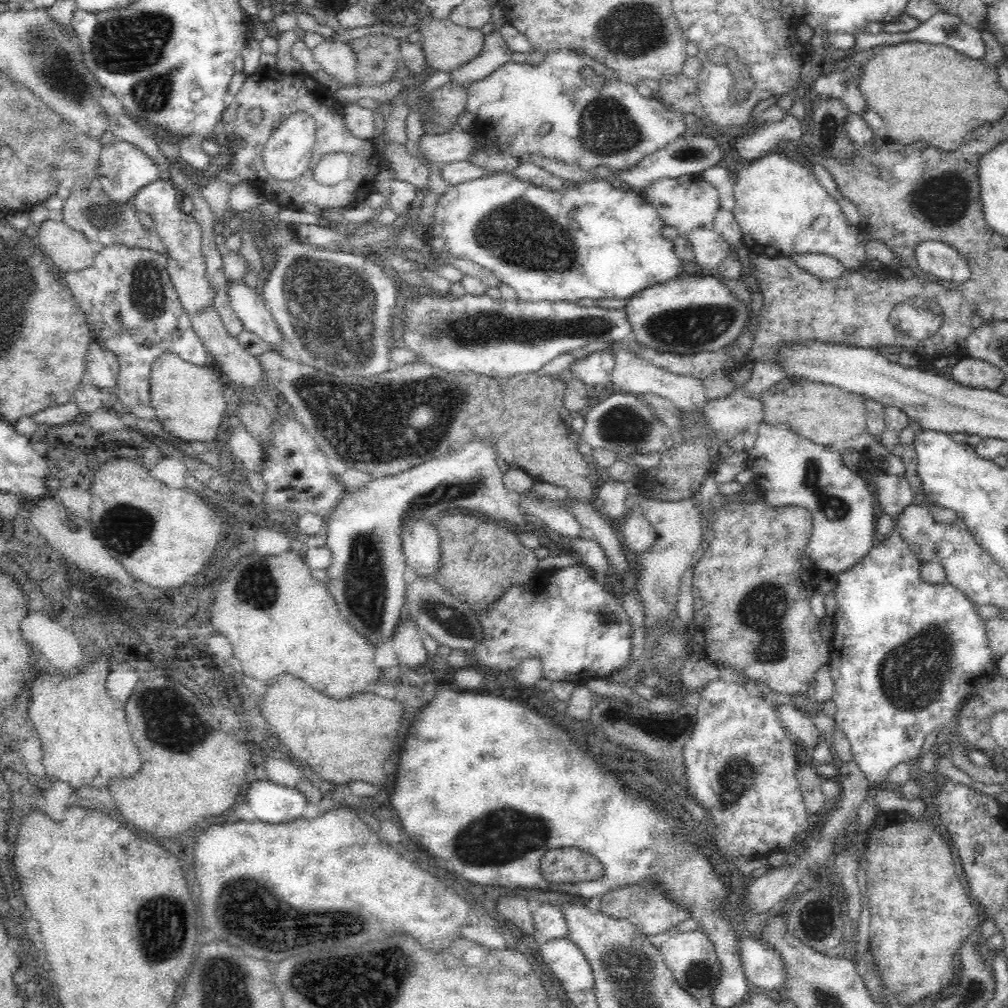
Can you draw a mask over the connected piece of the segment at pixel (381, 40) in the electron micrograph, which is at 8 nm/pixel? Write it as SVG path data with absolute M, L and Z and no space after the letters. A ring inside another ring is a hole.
M366 36L361 40L352 40L349 46L356 53L362 85L373 87L391 81L396 64L402 62L396 38Z

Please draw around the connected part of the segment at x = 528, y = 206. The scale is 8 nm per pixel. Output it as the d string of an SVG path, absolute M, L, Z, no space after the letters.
M495 172L452 186L446 193L441 194L436 205L433 226L427 228L423 239L427 239L429 246L438 252L448 252L451 257L465 258L476 262L481 270L489 271L500 282L509 285L510 288L514 288L517 298L526 302L539 302L542 300L577 302L582 300L582 298L629 300L634 294L641 292L645 288L689 274L689 268L692 264L684 263L674 253L673 240L663 235L665 226L666 224L656 212L655 206L645 202L640 192L612 186L608 181L581 182L576 184L572 190L564 186L557 191L548 191L530 182L518 180L514 178L512 173Z

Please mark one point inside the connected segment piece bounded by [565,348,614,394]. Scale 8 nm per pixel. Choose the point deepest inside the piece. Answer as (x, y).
(594, 370)

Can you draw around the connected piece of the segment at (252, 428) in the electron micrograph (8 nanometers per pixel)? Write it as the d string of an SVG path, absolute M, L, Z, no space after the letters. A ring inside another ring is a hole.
M241 401L236 407L235 415L240 418L246 430L249 430L251 435L259 440L262 448L266 446L266 442L272 440L272 433L270 433L272 418L266 407L259 404L258 401Z

